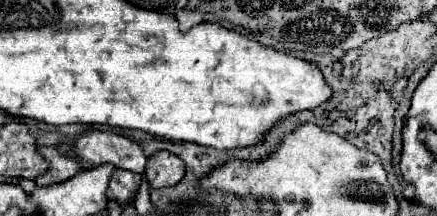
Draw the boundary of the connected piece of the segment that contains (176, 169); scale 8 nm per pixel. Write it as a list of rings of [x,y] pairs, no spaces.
[[[157,151],[149,161],[147,161],[147,169],[145,169],[145,177],[147,183],[151,187],[167,187],[167,185],[175,185],[177,181],[181,181],[181,177],[185,175],[185,165],[183,161],[169,153],[169,151]]]

